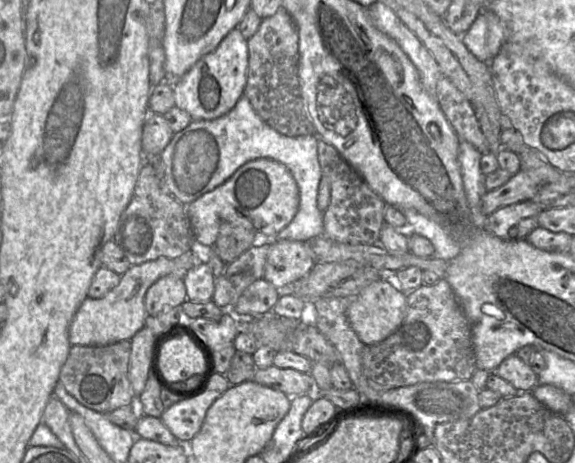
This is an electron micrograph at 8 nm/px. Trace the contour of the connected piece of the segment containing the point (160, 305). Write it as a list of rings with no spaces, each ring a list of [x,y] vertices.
[[[169,274],[158,279],[145,295],[147,315],[157,315],[165,310],[182,306],[187,300],[187,290],[180,274]]]

